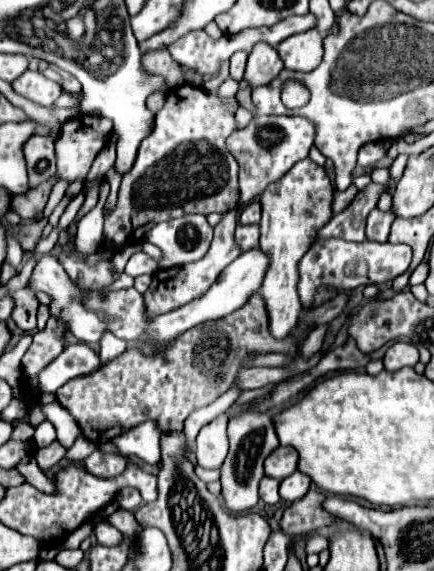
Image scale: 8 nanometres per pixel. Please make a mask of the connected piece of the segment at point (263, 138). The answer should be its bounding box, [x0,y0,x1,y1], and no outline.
[227,116,315,206]

